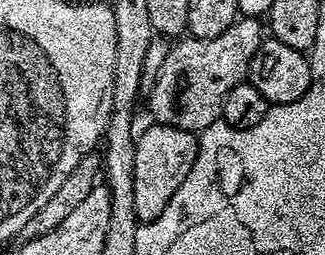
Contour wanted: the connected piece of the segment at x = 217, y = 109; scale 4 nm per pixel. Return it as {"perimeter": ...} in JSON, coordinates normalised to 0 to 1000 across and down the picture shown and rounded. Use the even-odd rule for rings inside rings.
{"perimeter":[[[748,67],[652,153],[554,149],[542,165],[554,169],[517,196],[508,255],[495,255],[495,286],[483,286],[483,318],[458,349],[462,463],[480,482],[603,522],[677,478],[705,349],[763,306],[778,224],[812,161],[815,106],[797,90],[806,86],[794,71]]]}

